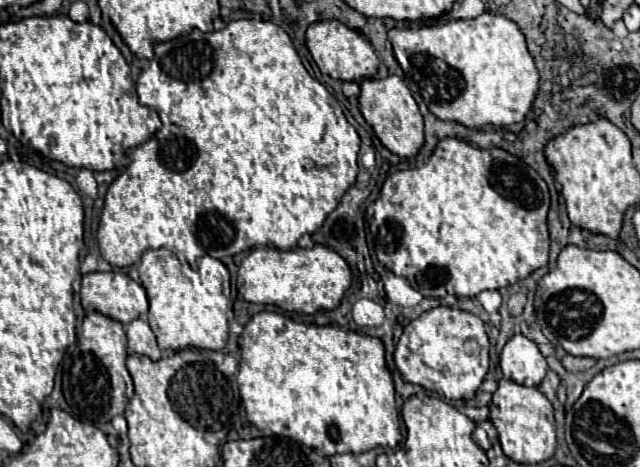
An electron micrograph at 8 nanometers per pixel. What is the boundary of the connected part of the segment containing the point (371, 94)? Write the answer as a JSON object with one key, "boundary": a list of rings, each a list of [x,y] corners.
{"boundary":[[[390,75],[386,79],[364,79],[360,87],[360,113],[364,115],[366,123],[374,129],[380,143],[398,157],[416,157],[424,143],[424,125],[418,105],[404,81],[396,75]]]}

